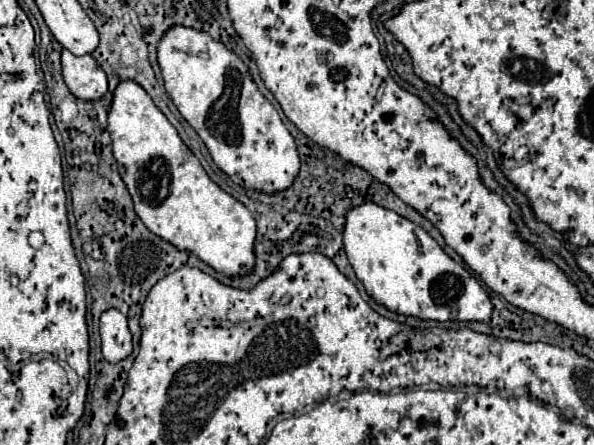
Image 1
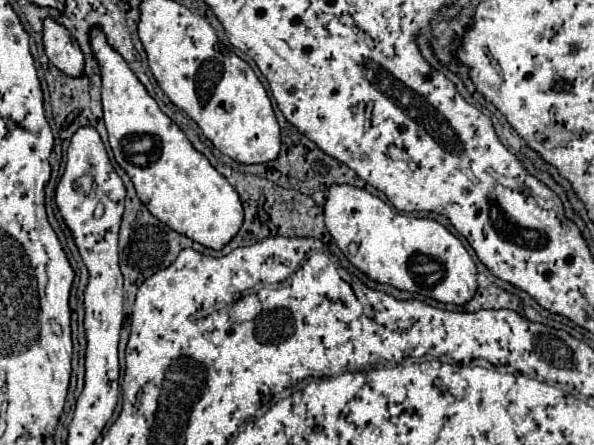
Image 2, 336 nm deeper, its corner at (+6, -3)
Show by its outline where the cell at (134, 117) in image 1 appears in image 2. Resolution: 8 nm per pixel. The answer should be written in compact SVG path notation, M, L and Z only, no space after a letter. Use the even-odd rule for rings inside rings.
M93 30L91 46L103 76L101 98L109 144L117 164L133 180L139 200L171 230L211 250L221 250L237 236L243 224L239 194L209 160L191 146L181 128L159 110L157 102L147 94L121 54L105 42L99 30Z

